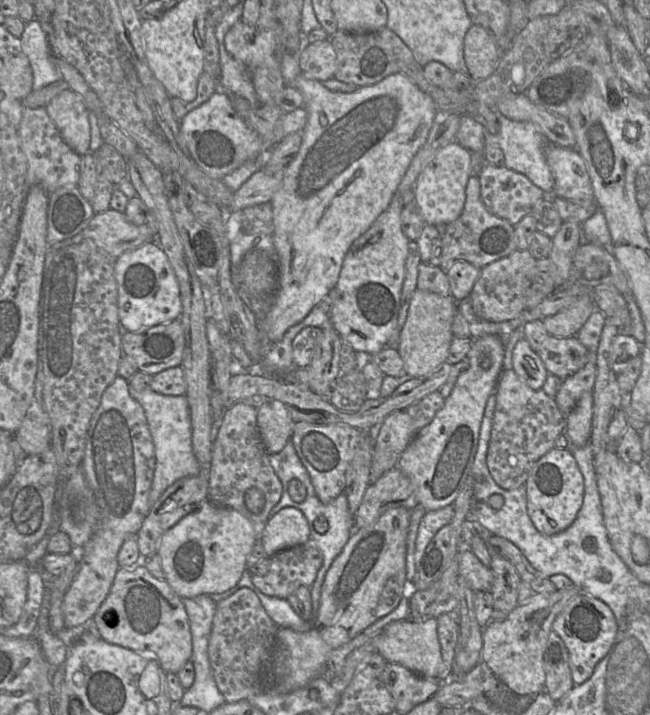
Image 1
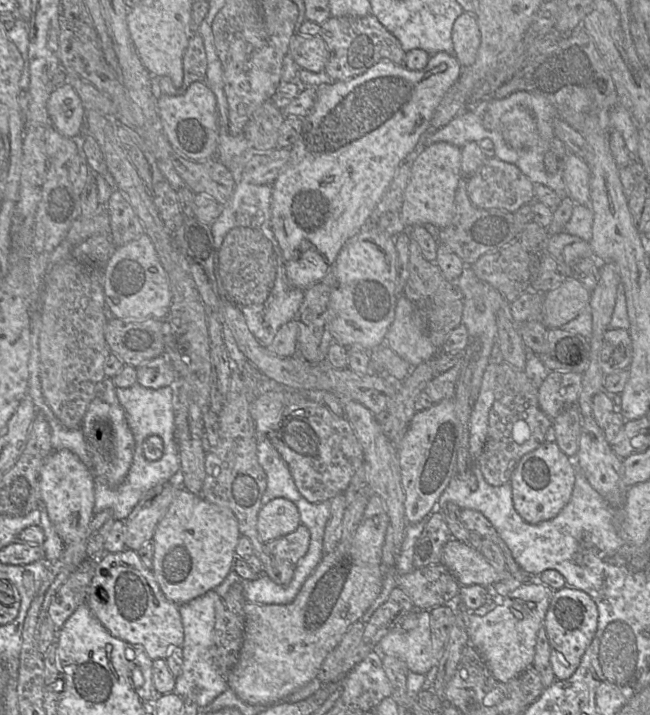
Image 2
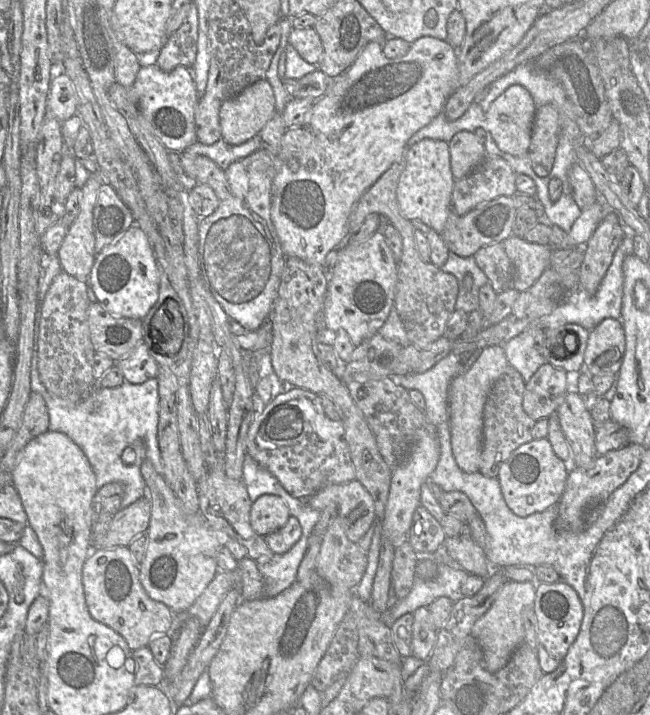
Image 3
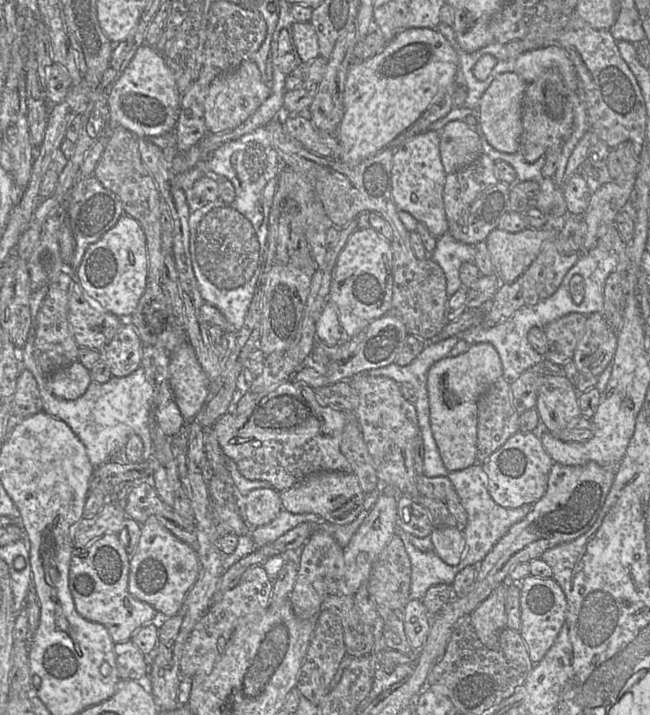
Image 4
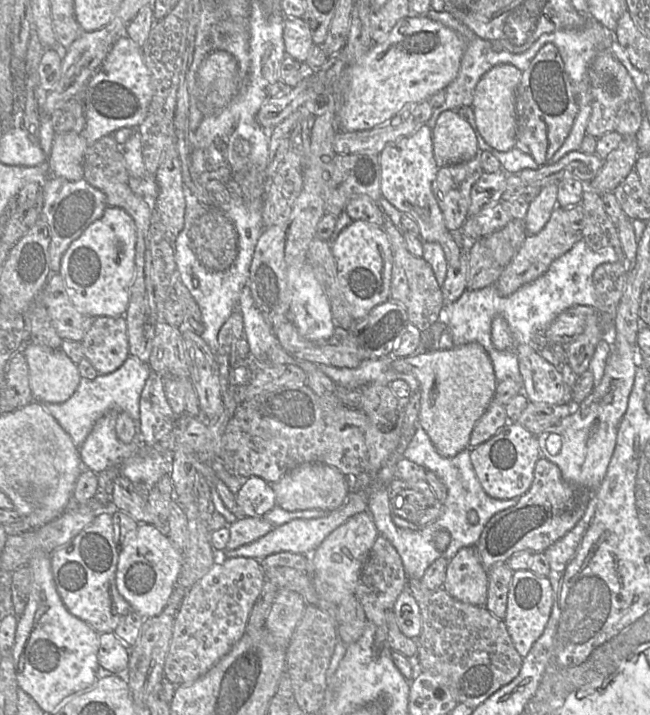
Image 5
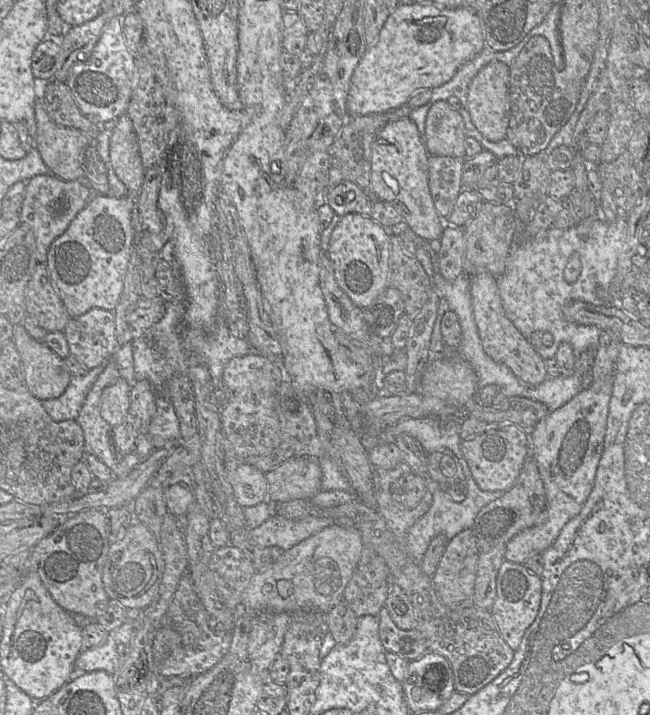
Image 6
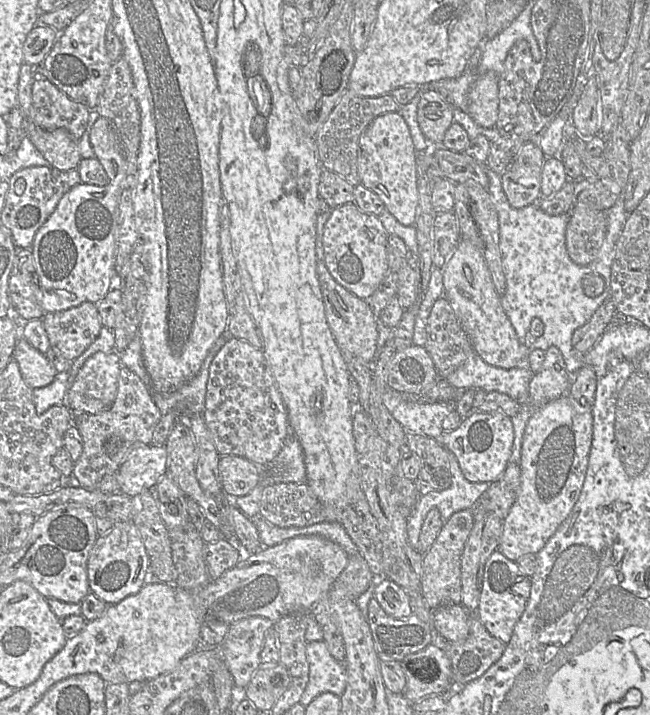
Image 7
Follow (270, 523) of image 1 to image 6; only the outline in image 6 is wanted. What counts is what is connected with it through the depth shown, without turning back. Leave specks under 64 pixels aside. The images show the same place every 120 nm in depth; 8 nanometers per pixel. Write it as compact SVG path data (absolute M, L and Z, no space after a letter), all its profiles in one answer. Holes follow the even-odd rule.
M246 462L238 464L230 483L233 497L243 508L269 501L269 484L265 473Z

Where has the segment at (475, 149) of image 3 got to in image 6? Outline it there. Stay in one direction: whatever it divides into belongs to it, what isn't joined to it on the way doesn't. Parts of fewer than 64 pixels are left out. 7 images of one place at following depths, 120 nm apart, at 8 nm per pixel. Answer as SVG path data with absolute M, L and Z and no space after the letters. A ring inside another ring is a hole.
M447 101L431 105L425 122L425 145L430 155L465 159L467 136L462 116Z

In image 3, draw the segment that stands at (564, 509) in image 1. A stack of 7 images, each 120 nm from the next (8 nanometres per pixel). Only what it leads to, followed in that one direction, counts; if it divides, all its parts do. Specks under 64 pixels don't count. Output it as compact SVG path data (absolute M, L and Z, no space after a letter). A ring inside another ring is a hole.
M541 438L515 449L501 465L496 479L511 511L519 517L528 517L557 505L565 490L569 471L569 461L561 460L554 453L548 439Z

